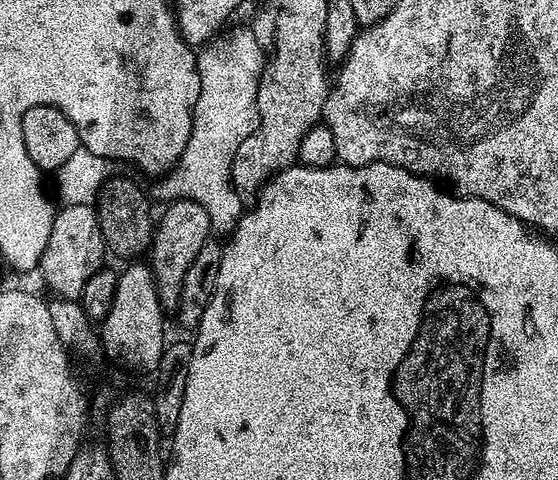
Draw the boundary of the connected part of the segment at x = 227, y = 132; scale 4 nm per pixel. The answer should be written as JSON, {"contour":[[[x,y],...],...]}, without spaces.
{"contour":[[[248,26],[236,28],[225,40],[219,40],[209,43],[196,57],[200,71],[200,93],[192,111],[190,138],[176,166],[159,177],[156,196],[163,202],[198,202],[210,218],[212,232],[228,234],[242,215],[240,196],[236,193],[237,185],[232,178],[232,163],[238,146],[250,138],[258,123],[256,95],[265,54],[260,40],[254,38]]]}

